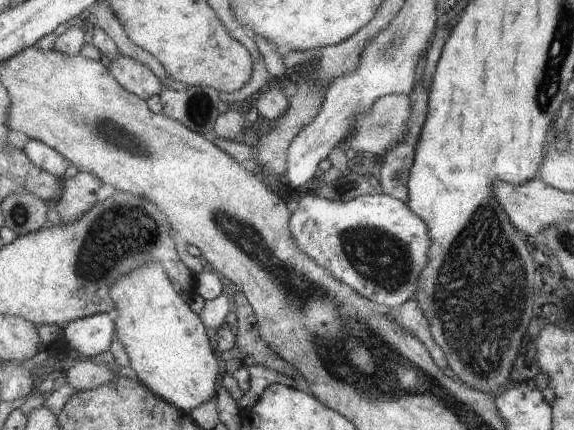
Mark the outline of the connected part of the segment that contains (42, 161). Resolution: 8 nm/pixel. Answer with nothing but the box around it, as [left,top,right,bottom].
[24,139,73,178]

